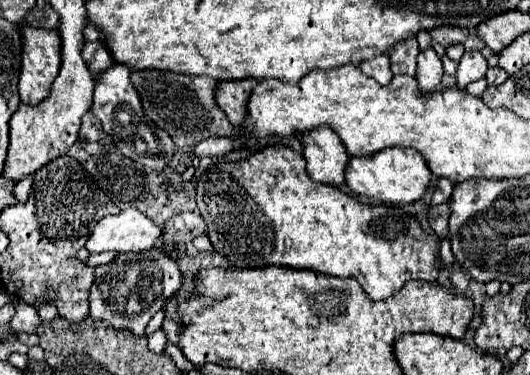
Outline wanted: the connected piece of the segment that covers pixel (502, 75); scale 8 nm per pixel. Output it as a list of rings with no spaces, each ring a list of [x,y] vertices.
[[[490,67],[488,73],[486,73],[488,85],[500,85],[500,83],[504,83],[506,79],[508,79],[508,73],[506,73],[504,69],[500,69],[500,67]]]

